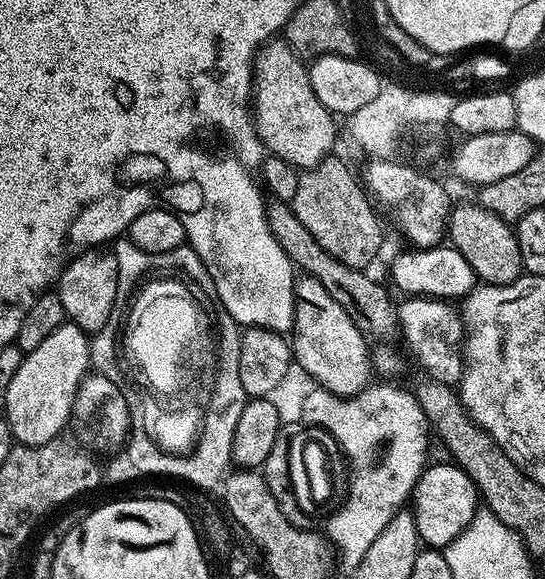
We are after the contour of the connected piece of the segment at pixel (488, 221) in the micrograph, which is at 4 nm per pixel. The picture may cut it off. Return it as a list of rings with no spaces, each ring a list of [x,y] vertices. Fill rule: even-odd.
[[[478,202],[463,203],[452,206],[449,220],[449,243],[456,247],[469,261],[469,265],[475,273],[476,280],[484,284],[496,287],[497,285],[509,285],[517,281],[524,274],[521,261],[521,245],[517,245],[515,228],[501,217],[497,217],[489,209],[480,207]]]

